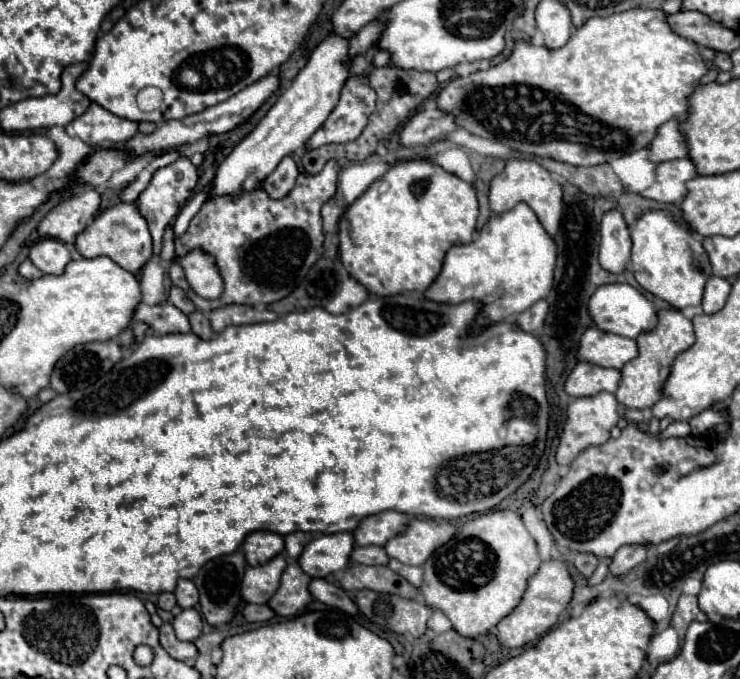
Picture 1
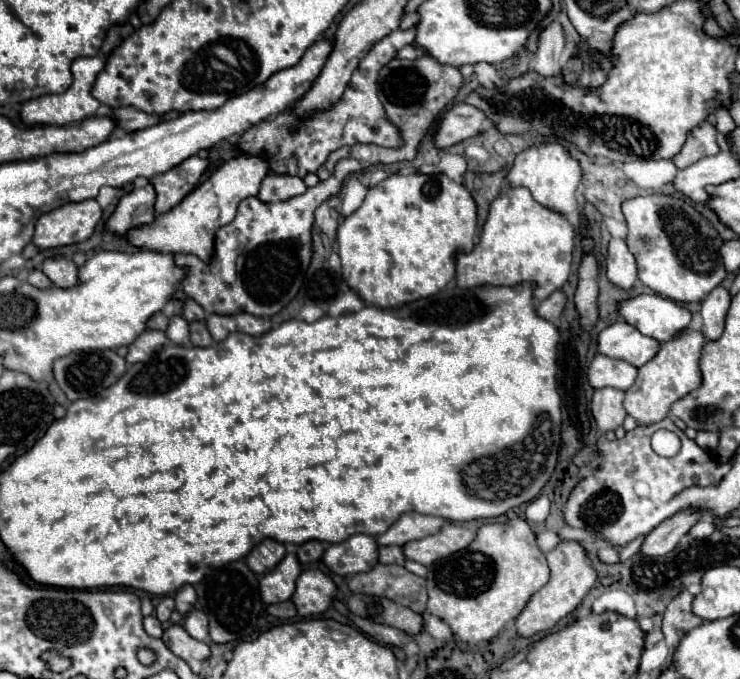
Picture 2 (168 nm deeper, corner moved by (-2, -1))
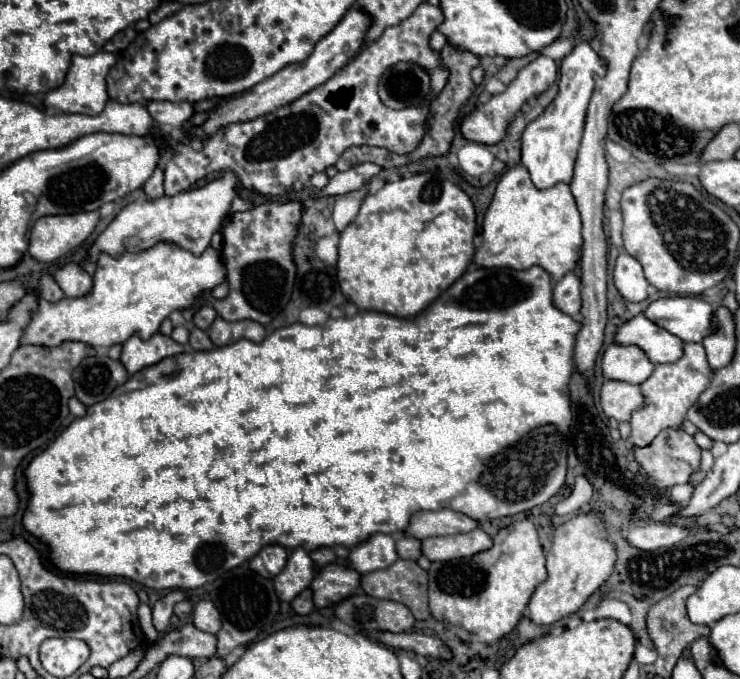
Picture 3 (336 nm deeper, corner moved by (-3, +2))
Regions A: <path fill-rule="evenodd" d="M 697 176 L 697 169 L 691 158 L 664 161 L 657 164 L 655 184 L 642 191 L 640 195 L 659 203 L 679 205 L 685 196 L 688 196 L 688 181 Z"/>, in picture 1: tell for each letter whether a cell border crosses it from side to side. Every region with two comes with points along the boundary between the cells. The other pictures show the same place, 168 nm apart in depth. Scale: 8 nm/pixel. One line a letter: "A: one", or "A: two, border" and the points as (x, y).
A: one

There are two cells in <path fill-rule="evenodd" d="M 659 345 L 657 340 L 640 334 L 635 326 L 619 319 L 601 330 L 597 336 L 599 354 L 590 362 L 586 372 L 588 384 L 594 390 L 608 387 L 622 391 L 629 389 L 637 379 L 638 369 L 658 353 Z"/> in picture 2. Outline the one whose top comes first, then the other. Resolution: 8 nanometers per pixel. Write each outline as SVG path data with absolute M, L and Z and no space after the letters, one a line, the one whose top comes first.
M619 319L597 336L597 352L608 358L616 358L640 368L658 353L660 343L640 334L631 324Z
M597 354L590 362L586 375L594 390L611 387L624 391L634 384L637 373L638 368L631 363Z

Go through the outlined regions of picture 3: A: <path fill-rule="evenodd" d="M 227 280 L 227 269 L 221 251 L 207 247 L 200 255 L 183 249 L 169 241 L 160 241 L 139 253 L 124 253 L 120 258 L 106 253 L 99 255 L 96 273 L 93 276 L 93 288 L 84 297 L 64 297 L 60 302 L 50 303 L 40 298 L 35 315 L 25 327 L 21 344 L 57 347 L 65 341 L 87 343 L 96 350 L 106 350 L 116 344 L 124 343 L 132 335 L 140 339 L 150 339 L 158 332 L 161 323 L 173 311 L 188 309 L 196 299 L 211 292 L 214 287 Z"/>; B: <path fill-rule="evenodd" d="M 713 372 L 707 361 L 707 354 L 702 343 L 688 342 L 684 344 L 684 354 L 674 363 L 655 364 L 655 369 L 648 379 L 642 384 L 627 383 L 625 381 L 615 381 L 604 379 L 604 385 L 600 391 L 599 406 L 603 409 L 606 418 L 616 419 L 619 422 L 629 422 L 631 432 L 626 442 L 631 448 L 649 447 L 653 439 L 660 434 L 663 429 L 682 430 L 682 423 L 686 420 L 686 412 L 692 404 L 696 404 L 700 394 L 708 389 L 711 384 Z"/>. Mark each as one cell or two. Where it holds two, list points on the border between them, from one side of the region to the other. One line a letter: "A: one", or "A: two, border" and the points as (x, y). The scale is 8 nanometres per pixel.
A: one
B: two, border (640, 384), (644, 405), (630, 416), (629, 421)

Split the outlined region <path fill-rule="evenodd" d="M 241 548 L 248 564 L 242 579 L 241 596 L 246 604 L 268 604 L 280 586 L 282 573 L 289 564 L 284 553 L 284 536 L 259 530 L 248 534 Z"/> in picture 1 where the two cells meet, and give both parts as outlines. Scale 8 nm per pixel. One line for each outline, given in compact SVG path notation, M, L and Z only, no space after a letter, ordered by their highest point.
M259 530L248 534L241 548L248 566L257 567L284 553L284 536Z
M285 553L273 557L263 565L246 568L242 579L241 596L246 604L268 604L281 584L282 573L288 567Z

